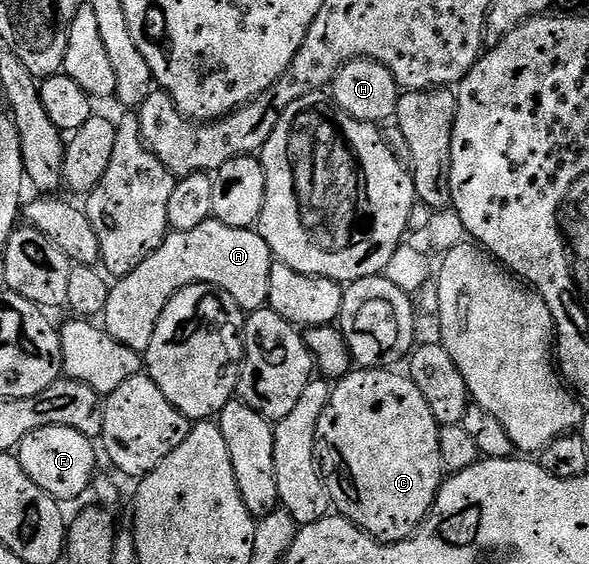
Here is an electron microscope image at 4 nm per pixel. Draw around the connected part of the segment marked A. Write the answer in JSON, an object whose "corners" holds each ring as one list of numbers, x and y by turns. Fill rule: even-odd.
{"corners":[[212,219,189,231,168,232,161,247,157,247,145,263,133,267,129,275,111,285,102,324,117,343,140,355,146,354,153,331,157,331,157,319,161,319,161,311,169,307,169,299,173,299,177,291,190,285,216,285,229,291,244,311,262,309,267,305,272,264,271,249,254,228,231,227]]}

